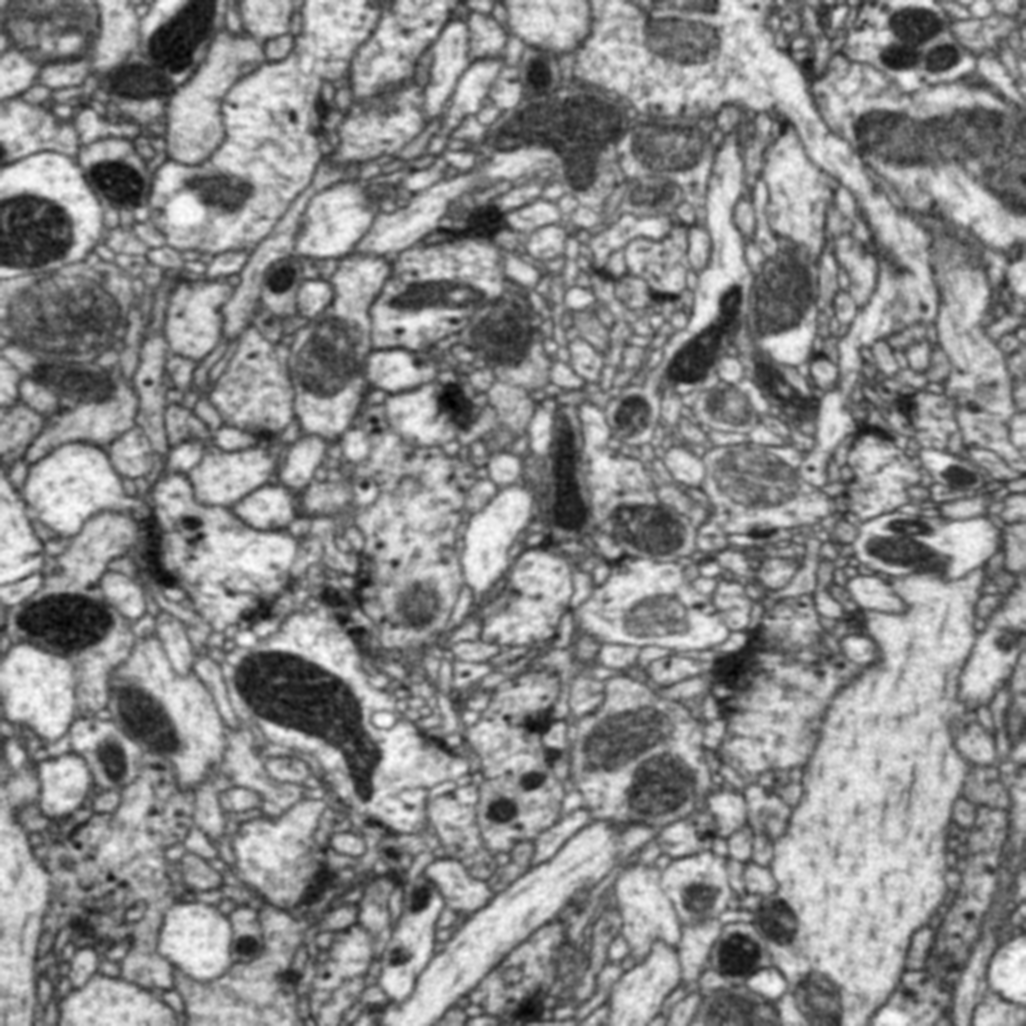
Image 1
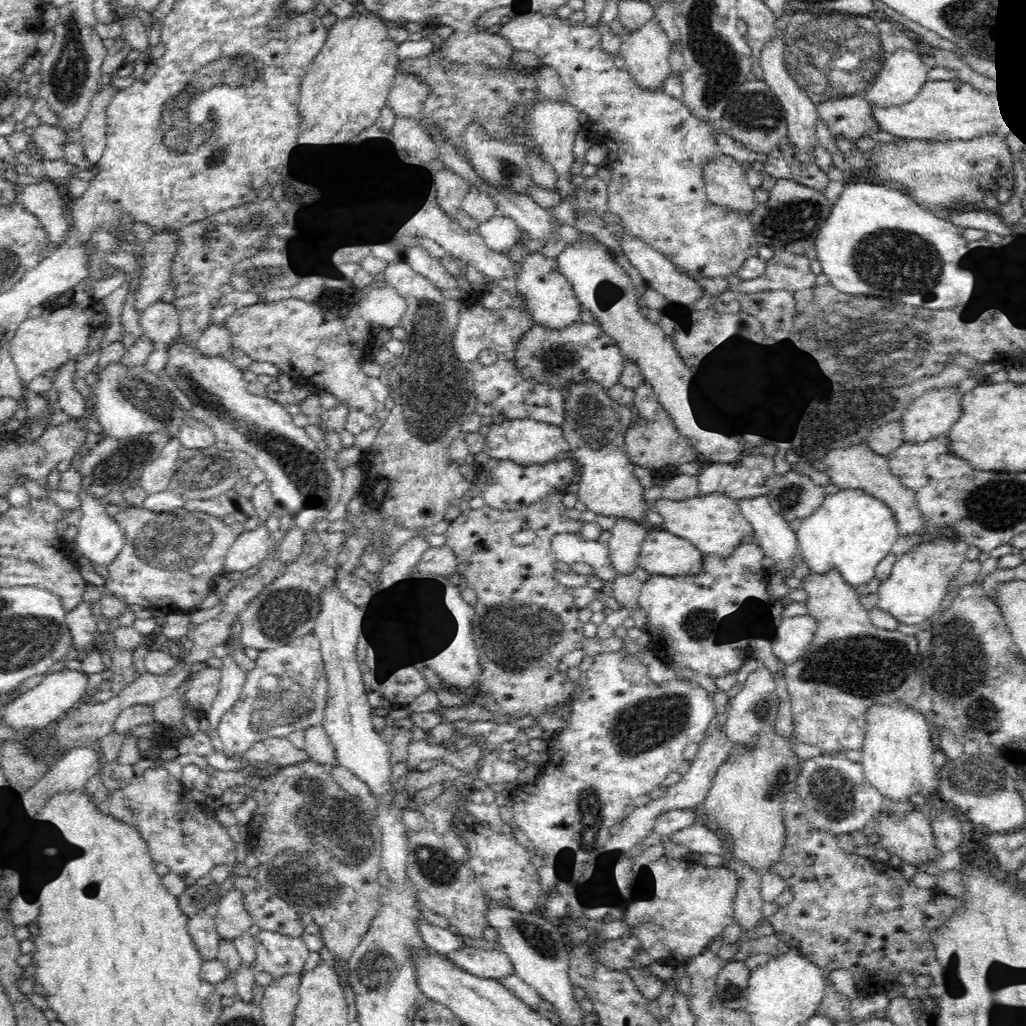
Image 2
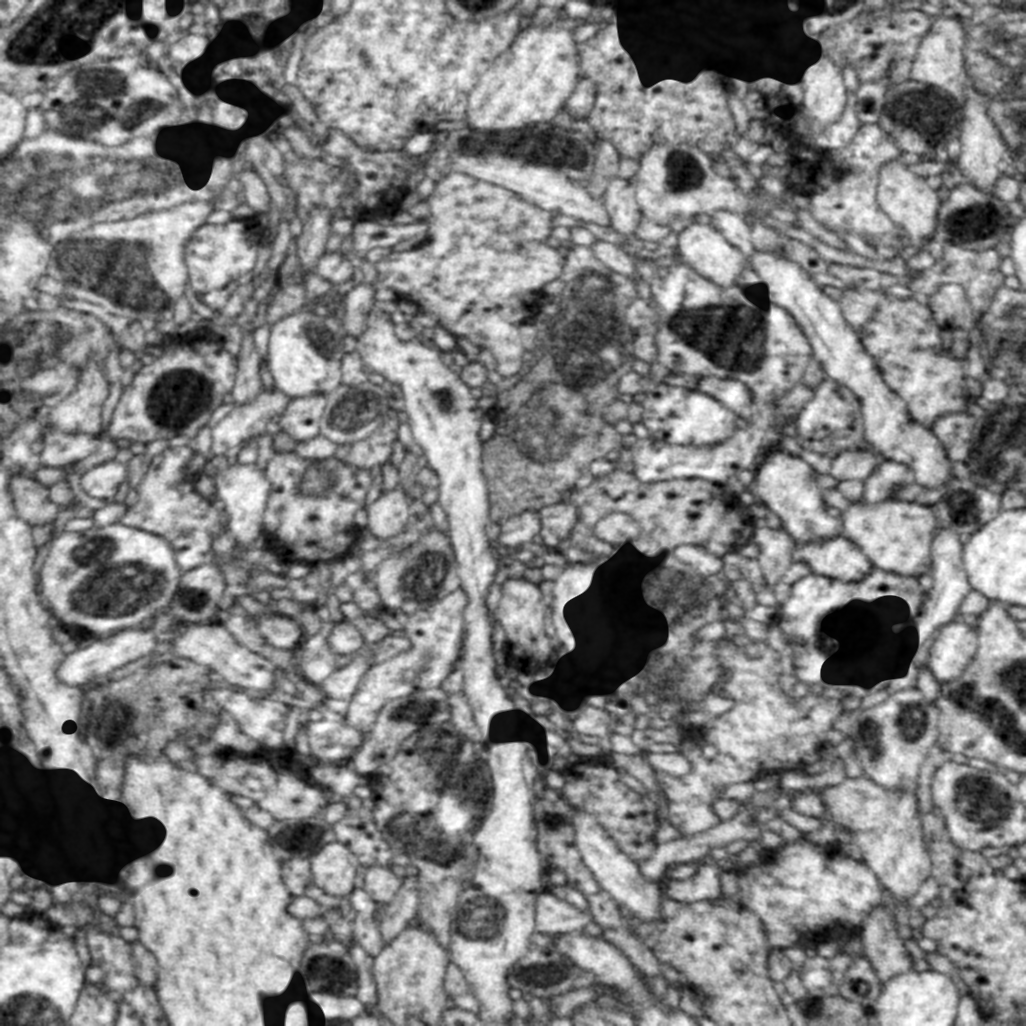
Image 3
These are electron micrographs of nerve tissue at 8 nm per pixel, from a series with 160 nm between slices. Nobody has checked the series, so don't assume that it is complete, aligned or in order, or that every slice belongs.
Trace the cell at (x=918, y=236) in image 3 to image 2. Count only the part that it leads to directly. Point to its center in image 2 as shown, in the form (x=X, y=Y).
(x=726, y=183)

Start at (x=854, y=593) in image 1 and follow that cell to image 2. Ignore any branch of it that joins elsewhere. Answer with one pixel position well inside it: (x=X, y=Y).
(x=62, y=690)

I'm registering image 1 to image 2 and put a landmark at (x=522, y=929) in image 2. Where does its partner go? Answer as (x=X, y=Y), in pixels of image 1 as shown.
(x=443, y=867)

